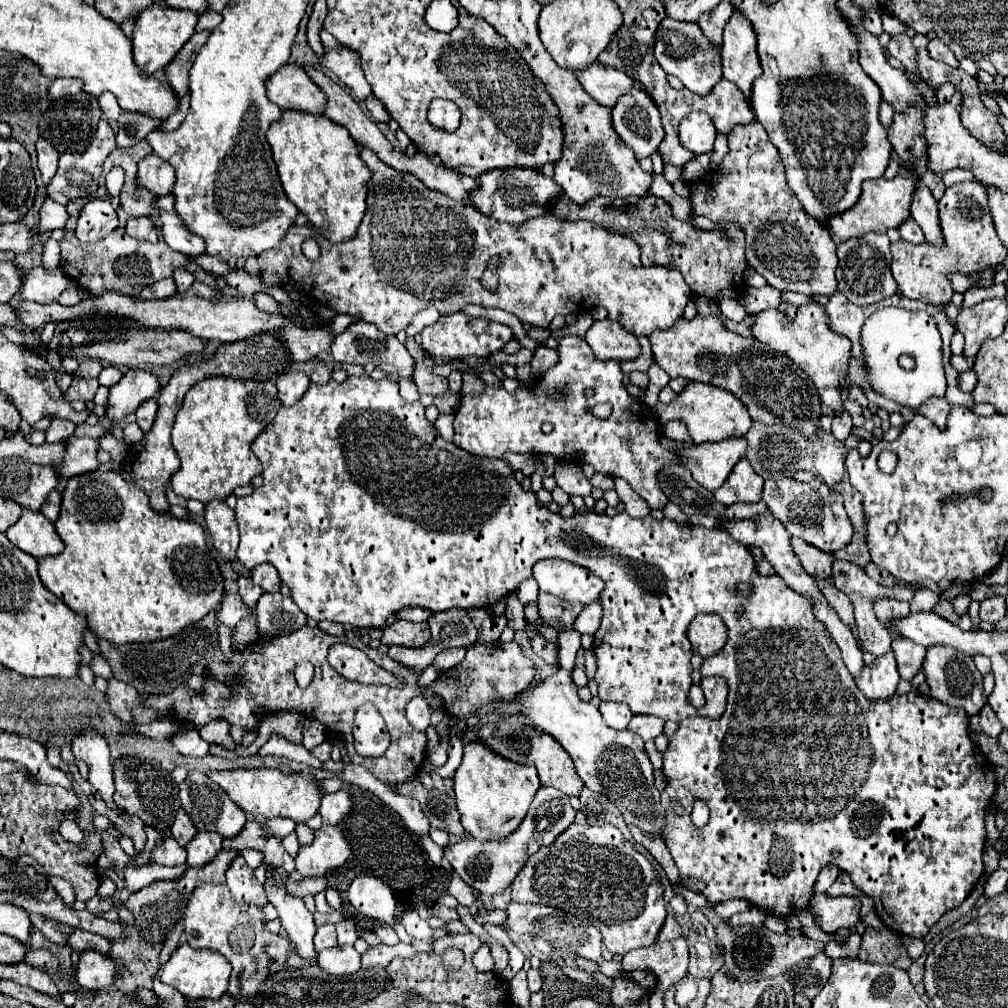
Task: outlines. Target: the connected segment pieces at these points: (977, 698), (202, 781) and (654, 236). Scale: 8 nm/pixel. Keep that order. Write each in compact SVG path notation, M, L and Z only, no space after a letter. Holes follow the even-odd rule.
M935 645L935 647L927 649L921 669L925 673L925 683L929 685L933 699L937 699L945 705L951 705L951 707L963 707L969 715L977 715L985 707L987 695L983 691L983 677L975 669L973 659L969 655L957 653L953 647Z
M201 771L189 773L189 777L179 785L179 799L183 809L189 813L189 817L197 825L197 831L217 831L223 837L233 837L237 835L237 831L243 829L247 821L245 813L229 799L229 795Z
M561 195L557 199L557 205L553 205L555 217L575 221L575 219L585 219L599 223L605 229L625 233L633 237L641 245L641 261L645 267L651 265L663 265L663 267L673 267L679 269L685 283L693 291L693 295L703 295L713 301L721 299L739 299L743 291L747 289L743 281L743 271L747 269L747 259L745 259L745 241L741 227L737 225L717 225L719 231L703 231L697 229L689 223L677 221L671 213L671 207L667 201L649 195L649 197L631 197L629 201L609 201L607 197L595 197L589 201L589 205L573 205L569 197ZM723 233L733 237L735 241L729 243L723 239Z

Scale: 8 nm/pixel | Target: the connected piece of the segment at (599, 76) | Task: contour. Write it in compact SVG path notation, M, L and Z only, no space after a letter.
M593 63L589 65L589 69L583 69L581 73L577 73L577 79L581 87L599 105L607 105L607 107L613 107L617 103L617 97L621 97L621 93L627 93L633 85L629 81L629 75L617 69L609 69L601 63Z

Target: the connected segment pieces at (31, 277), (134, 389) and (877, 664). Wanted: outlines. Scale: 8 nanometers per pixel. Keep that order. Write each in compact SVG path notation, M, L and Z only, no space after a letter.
M37 267L37 269L25 271L21 295L29 301L49 305L49 303L55 303L69 285L71 285L71 277L61 267L55 267L53 271L45 267Z
M129 369L123 379L111 387L107 417L111 423L119 423L127 413L133 413L143 401L153 399L159 393L159 379L155 373Z
M887 653L885 657L879 657L873 663L865 665L855 683L865 693L867 699L891 697L899 683L899 673L893 653Z

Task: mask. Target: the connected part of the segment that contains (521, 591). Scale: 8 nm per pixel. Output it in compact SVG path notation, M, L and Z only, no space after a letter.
M533 577L527 579L527 581L523 581L513 593L519 597L519 601L521 601L523 605L537 605L539 587L537 587L537 581L535 581Z

